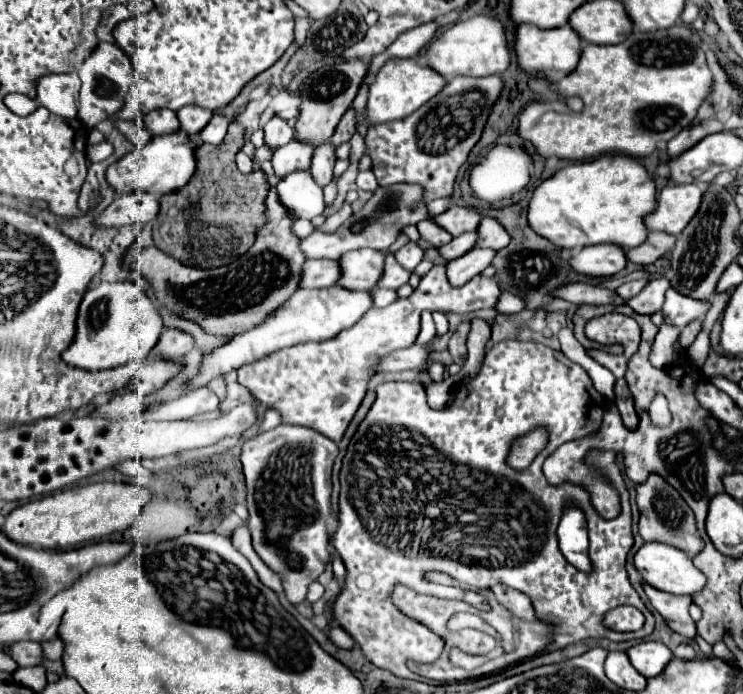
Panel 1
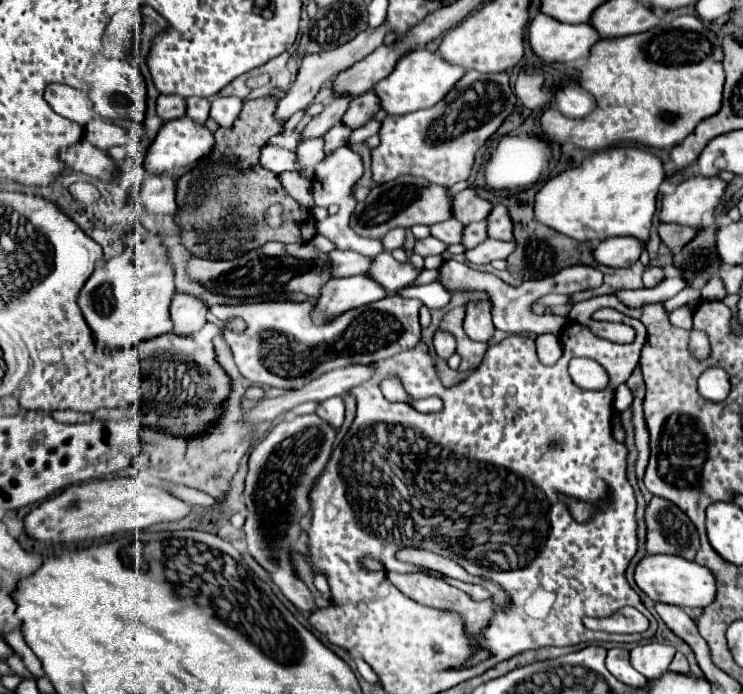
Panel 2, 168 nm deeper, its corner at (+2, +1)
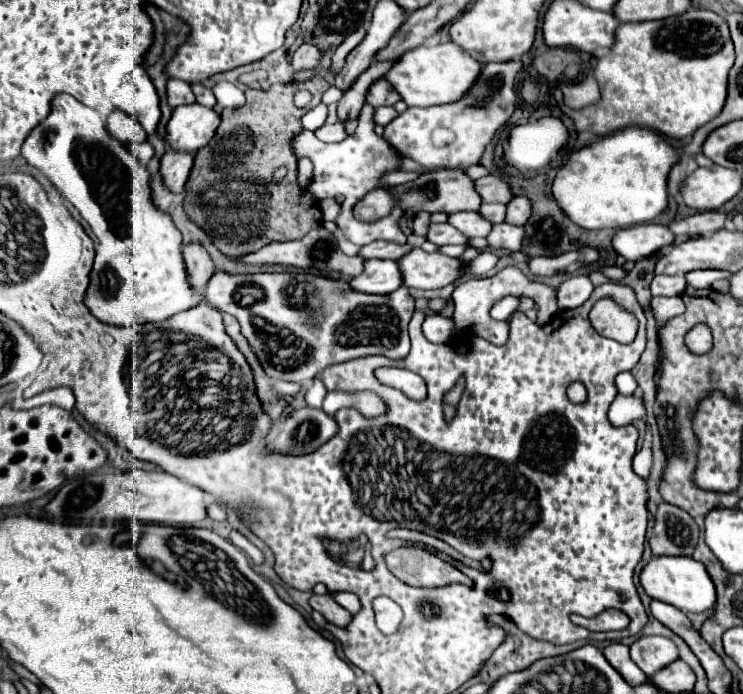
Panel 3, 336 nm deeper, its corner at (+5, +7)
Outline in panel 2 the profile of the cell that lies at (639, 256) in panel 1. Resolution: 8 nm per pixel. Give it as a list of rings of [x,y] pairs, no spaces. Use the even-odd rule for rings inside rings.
[[[659,225],[659,237],[669,249],[679,249],[687,245],[687,241],[693,241],[695,233],[699,233],[699,227],[689,225]]]

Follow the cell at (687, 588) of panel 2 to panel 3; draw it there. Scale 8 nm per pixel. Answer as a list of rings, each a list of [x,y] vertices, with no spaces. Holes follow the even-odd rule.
[[[652,557],[640,573],[640,585],[652,599],[670,603],[684,613],[708,611],[716,603],[716,589],[704,563],[692,557]]]

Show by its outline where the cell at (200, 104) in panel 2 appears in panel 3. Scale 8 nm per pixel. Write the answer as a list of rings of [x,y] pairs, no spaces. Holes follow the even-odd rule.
[[[192,85],[192,91],[196,95],[196,103],[200,103],[204,107],[214,107],[216,105],[216,99],[214,99],[214,95],[212,95],[210,89],[206,89],[202,85]]]

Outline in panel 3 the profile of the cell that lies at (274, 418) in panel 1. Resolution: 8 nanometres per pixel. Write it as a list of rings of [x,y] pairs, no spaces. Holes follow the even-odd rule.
[[[316,379],[314,385],[306,393],[306,401],[308,401],[310,407],[322,407],[324,397],[326,397],[326,387],[324,387],[324,383],[320,379]]]

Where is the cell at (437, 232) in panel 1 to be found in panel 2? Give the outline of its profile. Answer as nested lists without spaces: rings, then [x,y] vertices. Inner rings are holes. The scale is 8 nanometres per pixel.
[[[451,217],[451,219],[447,219],[447,221],[435,223],[435,225],[431,227],[431,235],[451,245],[451,243],[461,243],[463,229],[465,229],[465,225],[459,223],[455,217]]]

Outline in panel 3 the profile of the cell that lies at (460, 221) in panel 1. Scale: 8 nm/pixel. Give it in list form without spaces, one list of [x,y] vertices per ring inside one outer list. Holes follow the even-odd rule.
[[[494,175],[480,177],[474,183],[476,183],[474,187],[476,187],[478,195],[482,197],[482,203],[508,203],[512,199],[510,187]]]

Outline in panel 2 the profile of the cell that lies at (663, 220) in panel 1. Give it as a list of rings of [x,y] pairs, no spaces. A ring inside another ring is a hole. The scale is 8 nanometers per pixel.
[[[695,175],[679,183],[673,195],[663,197],[663,209],[659,211],[659,221],[699,227],[703,215],[719,207],[725,189],[727,181],[719,177]]]

